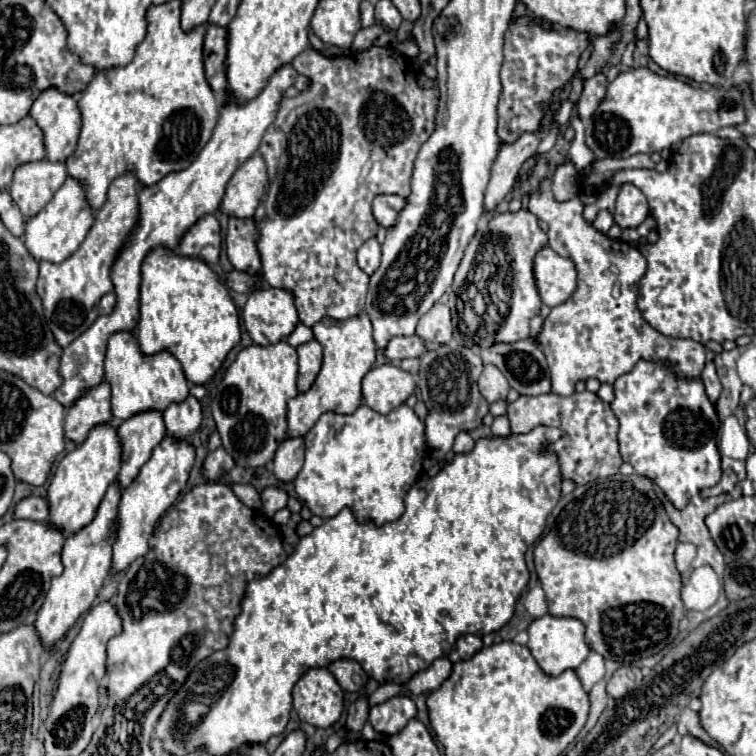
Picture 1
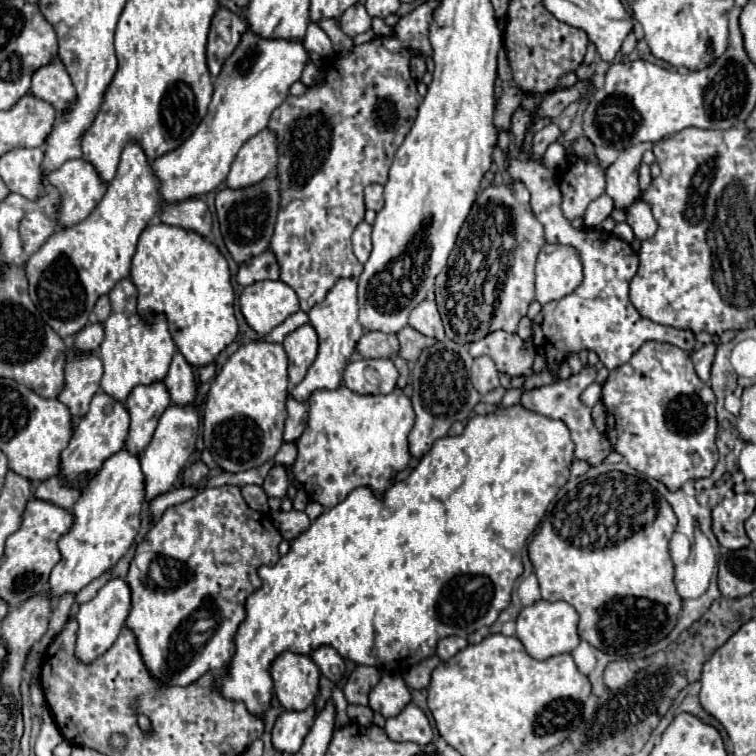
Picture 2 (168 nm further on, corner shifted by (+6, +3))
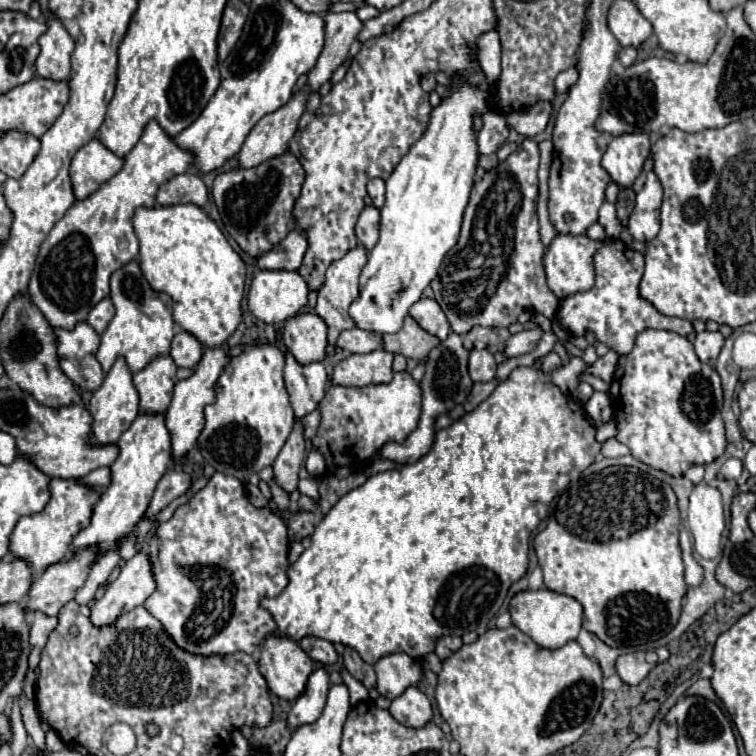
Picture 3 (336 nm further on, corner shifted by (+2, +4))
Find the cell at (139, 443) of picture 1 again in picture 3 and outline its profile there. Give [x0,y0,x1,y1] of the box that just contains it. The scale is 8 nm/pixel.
[134,354,178,412]

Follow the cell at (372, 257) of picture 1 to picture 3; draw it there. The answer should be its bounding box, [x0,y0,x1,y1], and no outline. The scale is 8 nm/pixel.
[356,206,380,250]

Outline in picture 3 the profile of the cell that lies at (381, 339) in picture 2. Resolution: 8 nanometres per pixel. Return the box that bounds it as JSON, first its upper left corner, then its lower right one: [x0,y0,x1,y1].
[336,328,382,354]

